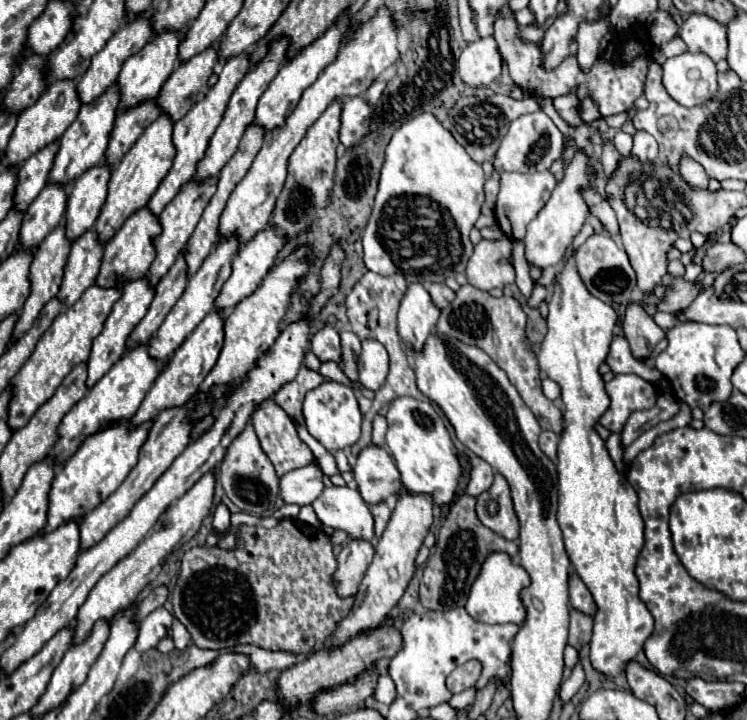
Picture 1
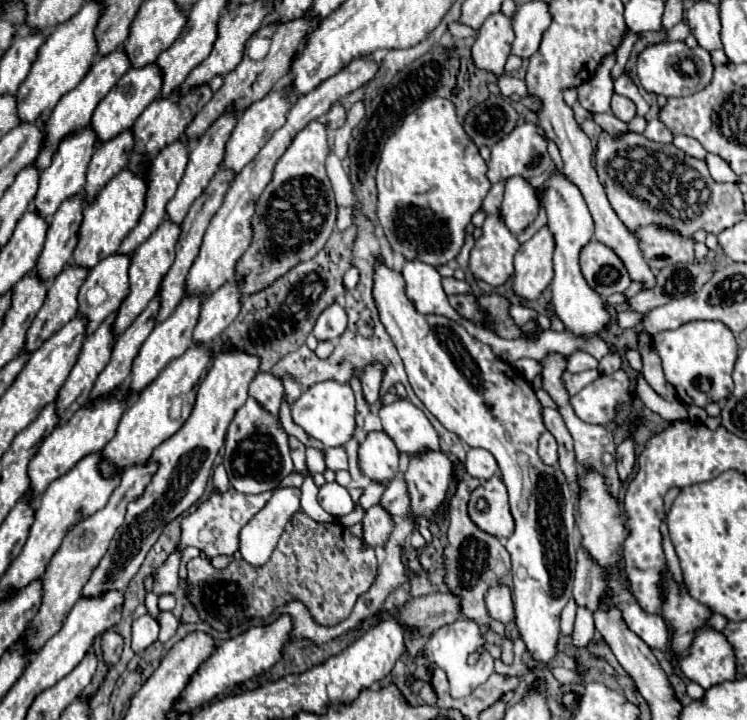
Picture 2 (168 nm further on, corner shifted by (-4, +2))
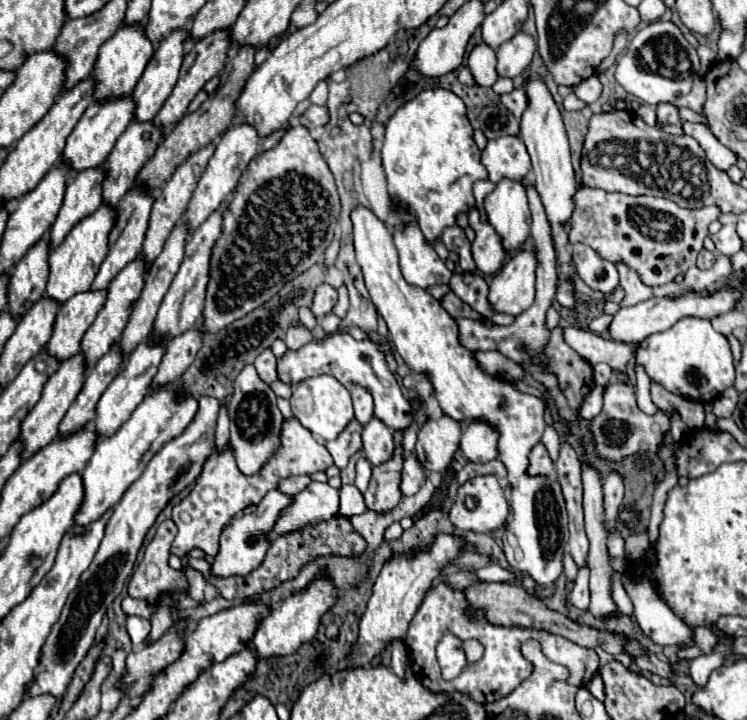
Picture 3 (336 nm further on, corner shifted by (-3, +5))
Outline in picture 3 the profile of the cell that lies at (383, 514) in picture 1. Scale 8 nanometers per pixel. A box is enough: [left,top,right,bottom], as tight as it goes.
[401,455,425,497]

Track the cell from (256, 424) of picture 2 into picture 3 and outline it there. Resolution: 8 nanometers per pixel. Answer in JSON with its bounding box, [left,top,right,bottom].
[229,365,283,475]

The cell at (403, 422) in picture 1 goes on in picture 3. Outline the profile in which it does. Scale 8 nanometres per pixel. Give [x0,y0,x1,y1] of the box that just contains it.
[277,335,413,431]

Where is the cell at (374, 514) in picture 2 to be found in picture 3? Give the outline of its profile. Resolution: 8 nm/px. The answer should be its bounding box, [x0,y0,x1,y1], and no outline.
[363,431,401,513]

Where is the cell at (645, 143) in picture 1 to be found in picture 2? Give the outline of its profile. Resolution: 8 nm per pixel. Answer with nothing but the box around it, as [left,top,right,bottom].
[644,118,674,142]

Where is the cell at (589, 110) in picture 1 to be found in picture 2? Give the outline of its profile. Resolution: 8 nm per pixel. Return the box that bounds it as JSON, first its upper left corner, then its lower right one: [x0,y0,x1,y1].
[578,54,614,112]

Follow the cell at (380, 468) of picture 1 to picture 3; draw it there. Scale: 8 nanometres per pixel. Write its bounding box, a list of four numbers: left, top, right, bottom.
[363,417,395,465]

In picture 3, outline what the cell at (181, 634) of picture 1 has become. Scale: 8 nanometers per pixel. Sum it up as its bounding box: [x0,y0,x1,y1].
[183,567,207,605]

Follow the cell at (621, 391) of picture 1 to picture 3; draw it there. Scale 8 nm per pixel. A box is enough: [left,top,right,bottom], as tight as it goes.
[579,385,603,421]

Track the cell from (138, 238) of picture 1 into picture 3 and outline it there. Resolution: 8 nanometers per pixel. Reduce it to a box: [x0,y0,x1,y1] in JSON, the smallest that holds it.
[49,291,107,359]

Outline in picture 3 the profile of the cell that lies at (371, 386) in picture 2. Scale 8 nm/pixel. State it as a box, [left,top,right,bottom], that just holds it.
[351,387,373,425]

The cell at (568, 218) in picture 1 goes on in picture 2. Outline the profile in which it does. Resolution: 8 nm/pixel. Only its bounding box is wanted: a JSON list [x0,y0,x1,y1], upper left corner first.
[512,226,552,300]

